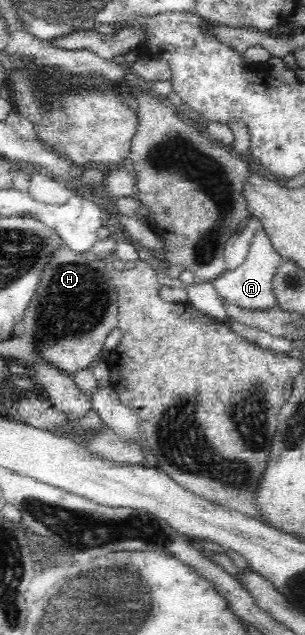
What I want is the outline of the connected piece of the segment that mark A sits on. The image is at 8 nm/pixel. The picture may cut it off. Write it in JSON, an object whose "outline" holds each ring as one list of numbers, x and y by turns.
{"outline":[[262,229,256,232,256,236,253,236,251,241,247,258,241,263,241,266,235,270,224,272,213,281,215,291,225,304,237,306,242,310,257,310,258,312,265,312,271,308,280,308,281,310,281,303,273,291,275,268,281,263,279,253,275,251,269,237]]}

